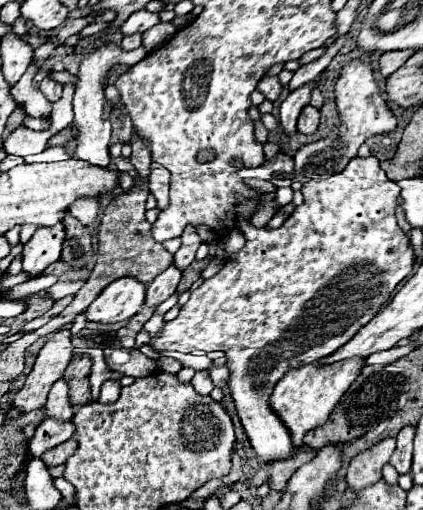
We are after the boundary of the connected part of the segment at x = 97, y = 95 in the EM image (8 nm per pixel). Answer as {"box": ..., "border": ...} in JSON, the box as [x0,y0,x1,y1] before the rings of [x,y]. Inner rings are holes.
{"box":[72,44,148,166],"border":[[[104,44],[100,48],[96,48],[94,52],[86,54],[82,64],[80,64],[80,72],[78,72],[78,82],[76,82],[76,96],[74,96],[74,122],[72,128],[78,130],[76,136],[76,152],[74,156],[80,160],[88,160],[96,166],[108,166],[112,162],[110,158],[110,136],[112,136],[112,120],[114,120],[114,106],[106,100],[104,96],[104,88],[108,86],[108,78],[112,74],[112,66],[124,64],[124,66],[134,66],[138,64],[148,52],[146,50],[134,50],[134,52],[126,52],[120,48],[120,44]]]}

